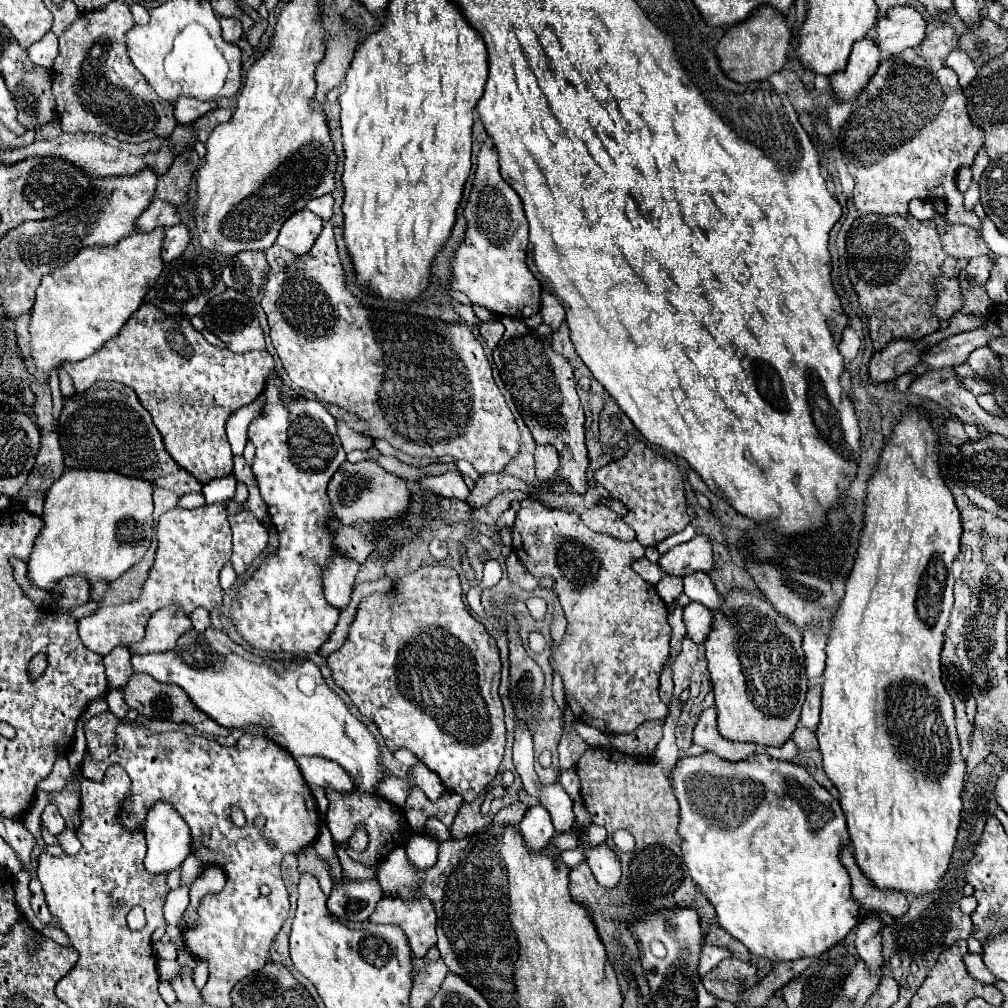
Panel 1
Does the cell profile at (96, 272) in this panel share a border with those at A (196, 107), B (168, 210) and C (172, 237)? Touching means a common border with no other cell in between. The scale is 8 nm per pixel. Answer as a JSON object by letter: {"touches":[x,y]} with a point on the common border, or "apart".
{"A":"apart","B":{"touches":[150,231]},"C":{"touches":[162,246]}}

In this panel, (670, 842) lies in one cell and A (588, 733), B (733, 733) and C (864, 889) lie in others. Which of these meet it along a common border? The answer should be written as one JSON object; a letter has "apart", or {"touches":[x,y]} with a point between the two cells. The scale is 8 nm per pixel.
{"A":{"touches":[599,747]},"B":"apart","C":"apart"}

